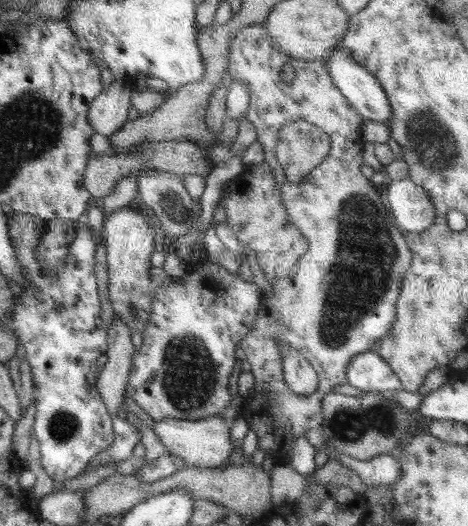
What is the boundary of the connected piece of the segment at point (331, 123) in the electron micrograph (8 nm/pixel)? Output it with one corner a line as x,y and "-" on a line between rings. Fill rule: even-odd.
264,21
242,28
230,45
228,72
231,78
243,80
250,92
249,106
245,117
257,132
257,139
263,146
264,160
271,168
276,182
281,186
281,198
288,212
288,220
294,224
307,239
308,249
301,255
295,272
284,279
271,281
271,292
262,292
260,307
252,329
244,336
238,346
243,349
247,362
251,364
254,386
250,396
244,401
239,415
247,421
249,430
257,435
258,448
265,452
266,459
273,466
287,465
289,453
295,439
306,436
305,430
320,429
322,425
322,401
326,394
335,387
348,384
346,368
351,359
369,351
373,344
388,335
396,315
396,302
402,288
402,280
407,268
412,263
412,252
405,237
393,225
389,213
376,193
375,185
361,173
364,158
363,143
360,133
364,117
337,90
332,83
324,60
302,60
279,53
271,35
264,29
-
284,66
290,66
295,72
295,79
290,83
282,80
-
296,120
307,120
318,126
330,136
330,151
306,179
300,183
290,183
283,167
276,157
281,127
-
284,340
293,347
315,369
318,376
317,391
311,394
299,394
287,387
282,373
282,359
279,357
277,341
-
283,430
291,438
271,438
272,432

